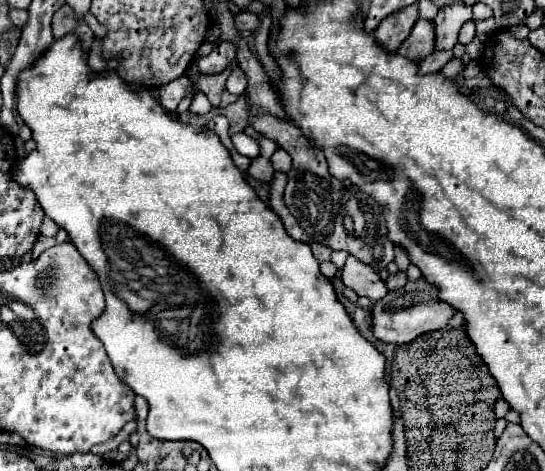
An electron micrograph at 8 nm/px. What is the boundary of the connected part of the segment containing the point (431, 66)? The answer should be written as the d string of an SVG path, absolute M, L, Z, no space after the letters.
M433 52L431 56L427 56L425 60L421 60L421 72L423 74L431 74L431 72L439 72L449 60L453 58L453 52Z

